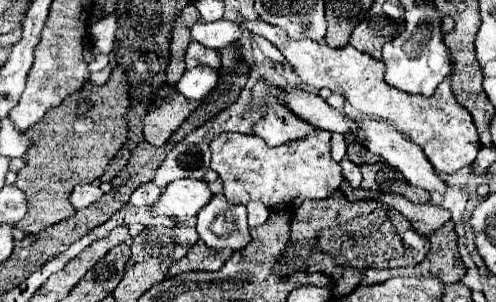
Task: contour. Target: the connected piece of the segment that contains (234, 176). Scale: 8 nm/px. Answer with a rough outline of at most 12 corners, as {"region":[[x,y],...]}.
{"region":[[330,132],[272,148],[256,134],[210,142],[230,204],[294,212],[344,180]]}

